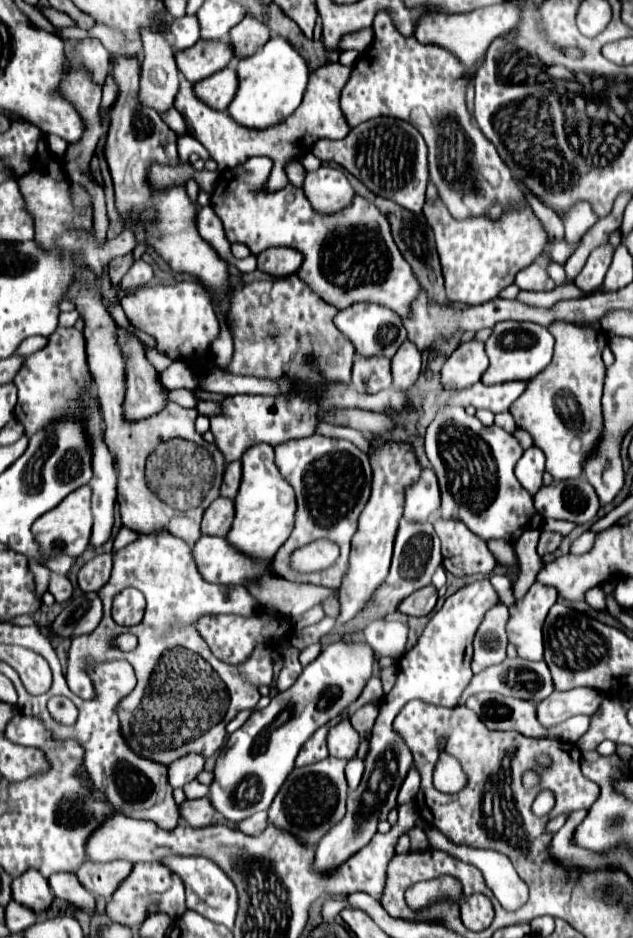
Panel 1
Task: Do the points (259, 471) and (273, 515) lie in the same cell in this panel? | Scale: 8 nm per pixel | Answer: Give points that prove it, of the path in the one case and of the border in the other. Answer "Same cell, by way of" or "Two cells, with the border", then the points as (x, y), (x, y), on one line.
Same cell, by way of (264, 493)

